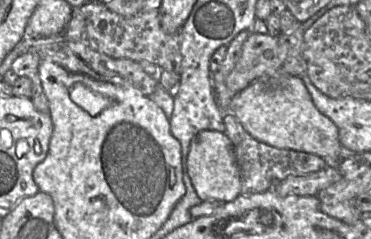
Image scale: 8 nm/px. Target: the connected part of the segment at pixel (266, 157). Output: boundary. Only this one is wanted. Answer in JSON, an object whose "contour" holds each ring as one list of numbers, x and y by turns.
{"contour":[[224,112,225,134,232,143,233,152,240,171,241,194,250,195,270,189,276,181,288,176,302,176,317,172,327,166,318,155,292,149,276,148,251,136,232,112]]}

